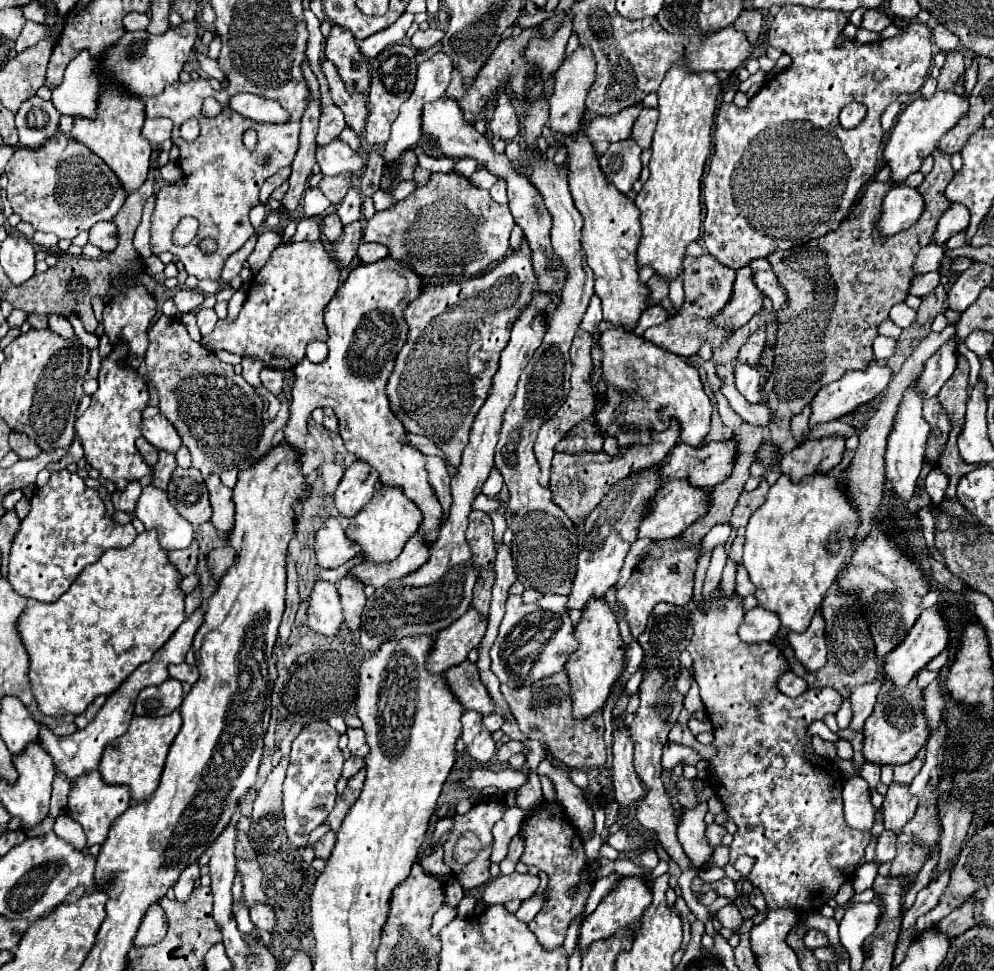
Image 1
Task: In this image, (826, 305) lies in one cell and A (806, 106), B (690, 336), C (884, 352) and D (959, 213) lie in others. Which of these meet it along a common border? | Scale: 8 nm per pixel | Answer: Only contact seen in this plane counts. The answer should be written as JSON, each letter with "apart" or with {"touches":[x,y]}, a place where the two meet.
{"A":{"touches":[828,231]},"B":"apart","C":{"touches":[872,347]},"D":{"touches":[938,221]}}

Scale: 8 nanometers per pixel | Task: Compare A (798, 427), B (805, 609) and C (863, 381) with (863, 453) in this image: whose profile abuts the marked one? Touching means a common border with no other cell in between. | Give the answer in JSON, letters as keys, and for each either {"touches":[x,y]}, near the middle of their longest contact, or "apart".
{"A":"apart","B":{"touches":[854,508]},"C":{"touches":[886,387]}}

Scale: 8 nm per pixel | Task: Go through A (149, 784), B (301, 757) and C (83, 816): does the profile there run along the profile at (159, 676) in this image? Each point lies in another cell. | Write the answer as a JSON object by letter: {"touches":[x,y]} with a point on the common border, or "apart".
{"A":{"touches":[113,740]},"B":"apart","C":{"touches":[84,773]}}

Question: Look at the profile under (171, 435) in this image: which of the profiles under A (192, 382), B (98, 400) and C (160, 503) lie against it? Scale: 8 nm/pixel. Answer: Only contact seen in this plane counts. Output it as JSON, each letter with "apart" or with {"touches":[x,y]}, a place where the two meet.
{"A":{"touches":[173,425]},"B":{"touches":[140,427]},"C":"apart"}

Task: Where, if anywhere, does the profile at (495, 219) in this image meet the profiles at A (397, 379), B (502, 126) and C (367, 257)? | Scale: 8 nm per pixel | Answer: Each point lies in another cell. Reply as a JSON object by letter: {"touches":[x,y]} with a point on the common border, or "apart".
{"A":{"touches":[462,277]},"B":"apart","C":{"touches":[378,243]}}

